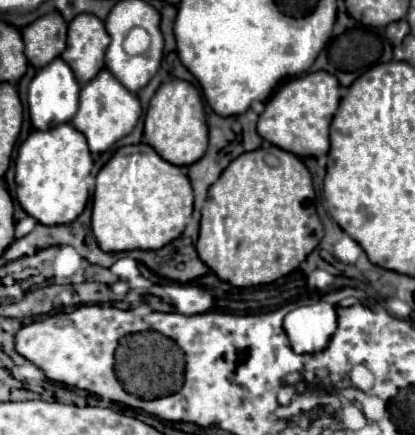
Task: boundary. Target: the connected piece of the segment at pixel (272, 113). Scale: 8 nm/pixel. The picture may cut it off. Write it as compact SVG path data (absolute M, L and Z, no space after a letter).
M327 71L309 73L283 83L265 103L257 133L271 145L297 157L321 157L329 151L329 125L339 107L339 83Z

